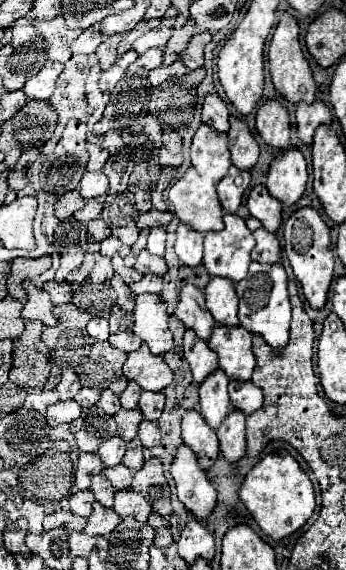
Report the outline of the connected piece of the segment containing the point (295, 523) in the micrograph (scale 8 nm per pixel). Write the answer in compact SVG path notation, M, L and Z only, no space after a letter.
M266 455L244 479L240 489L240 499L250 511L252 519L260 525L262 533L270 539L284 539L296 533L304 523L312 517L316 499L314 499L314 485L310 483L308 475L302 471L298 461L290 455Z

